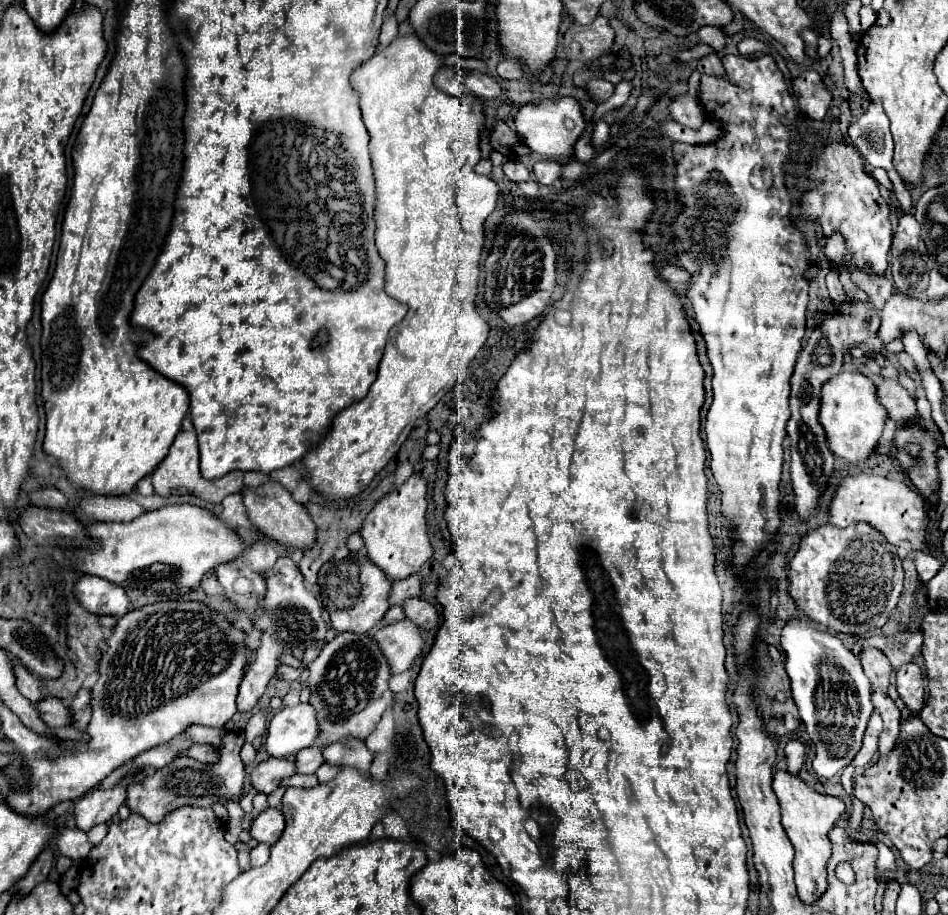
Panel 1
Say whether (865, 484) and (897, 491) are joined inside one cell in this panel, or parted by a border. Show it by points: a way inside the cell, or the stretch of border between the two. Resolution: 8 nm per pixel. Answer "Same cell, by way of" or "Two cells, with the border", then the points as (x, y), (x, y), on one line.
Same cell, by way of (886, 492)

